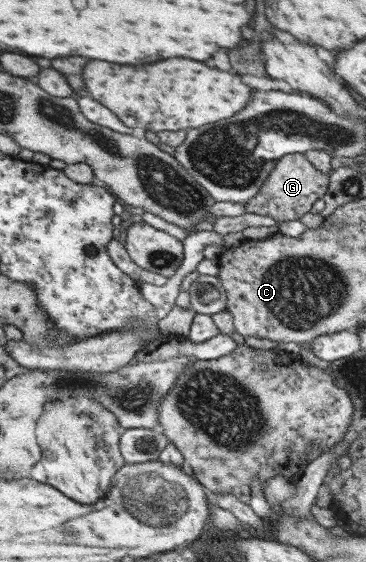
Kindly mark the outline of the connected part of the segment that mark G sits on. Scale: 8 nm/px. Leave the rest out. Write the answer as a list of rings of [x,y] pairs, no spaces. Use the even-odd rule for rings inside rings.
[[[302,153],[284,155],[276,161],[258,192],[244,202],[245,212],[275,218],[278,223],[299,220],[303,214],[309,212],[316,200],[324,196],[326,186],[328,174],[314,168]]]

